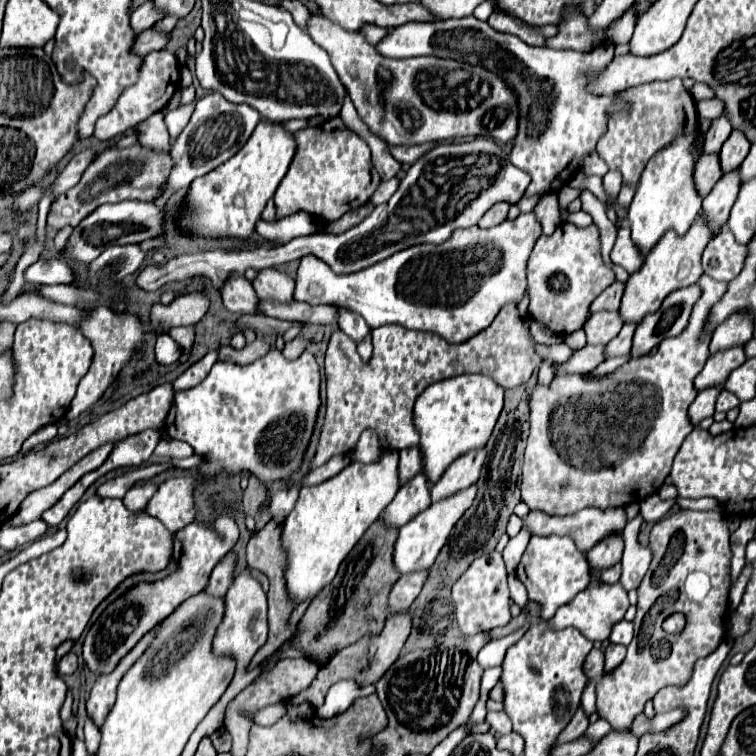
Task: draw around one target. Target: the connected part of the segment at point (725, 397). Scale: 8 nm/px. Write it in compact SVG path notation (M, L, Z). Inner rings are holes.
M721 390L719 398L717 398L717 406L715 406L715 410L717 410L717 412L727 412L727 410L739 406L739 404L741 404L741 402L739 402L737 396L731 396L731 392Z

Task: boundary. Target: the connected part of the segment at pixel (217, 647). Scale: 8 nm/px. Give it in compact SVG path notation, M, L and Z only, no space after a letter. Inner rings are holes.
M241 570L237 574L233 586L225 594L225 614L223 614L219 628L215 630L215 636L213 636L215 656L231 656L231 658L235 658L237 666L239 664L247 666L251 662L251 658L255 656L255 652L267 642L269 632L267 618L267 594L263 592L261 584L247 574L247 570ZM229 614L233 614L233 616L229 616Z

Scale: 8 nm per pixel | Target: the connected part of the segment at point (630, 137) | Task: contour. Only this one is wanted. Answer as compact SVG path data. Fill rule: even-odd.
M679 78L655 80L629 88L623 92L623 98L629 102L629 108L625 108L625 112L621 108L611 116L609 128L597 144L597 154L607 162L609 170L623 174L625 186L631 186L637 184L641 170L657 150L671 144L679 134L695 136L699 132L699 116L693 96L685 90Z

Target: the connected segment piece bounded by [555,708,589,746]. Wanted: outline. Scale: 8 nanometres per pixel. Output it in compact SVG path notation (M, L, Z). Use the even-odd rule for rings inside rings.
M579 708L577 712L575 712L575 716L571 718L571 722L565 726L565 730L561 732L561 736L555 740L555 746L559 746L559 744L567 744L567 742L571 742L571 740L577 740L579 736L583 736L583 732L587 730L587 726L589 726L589 718L583 714L583 710Z

